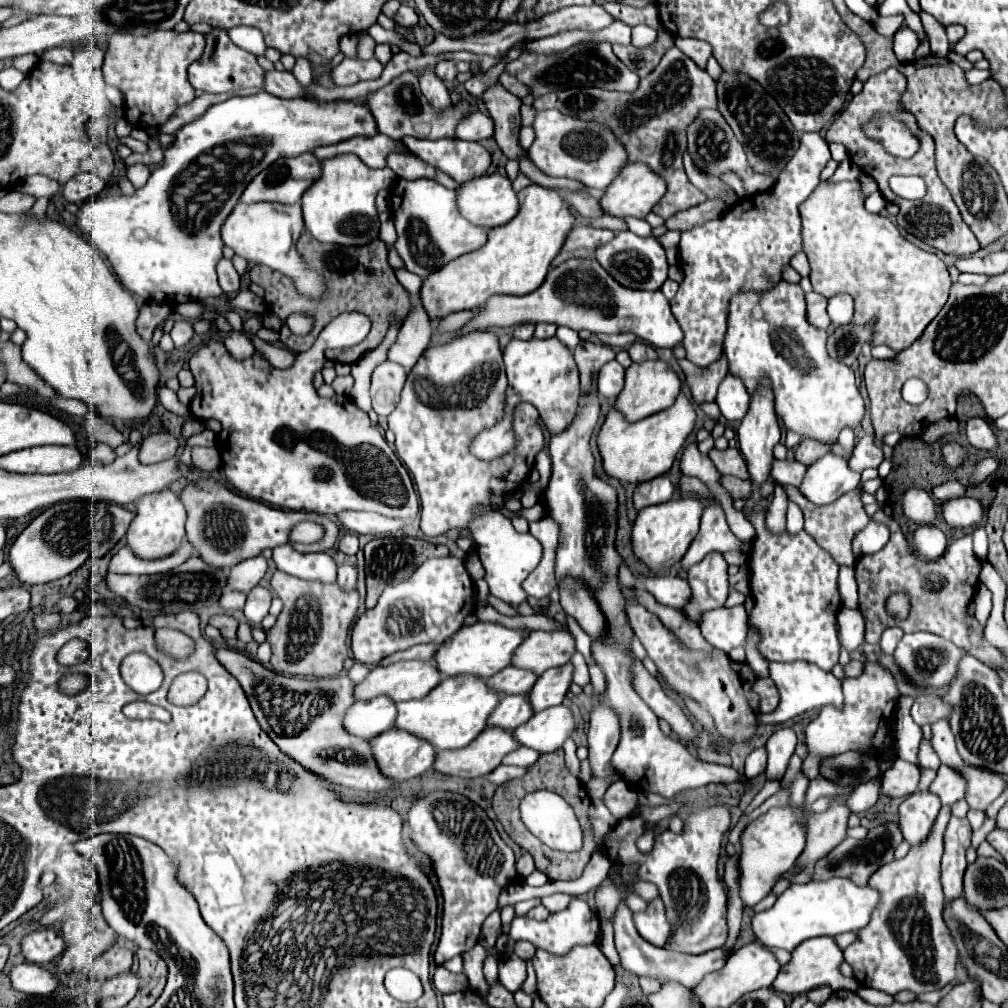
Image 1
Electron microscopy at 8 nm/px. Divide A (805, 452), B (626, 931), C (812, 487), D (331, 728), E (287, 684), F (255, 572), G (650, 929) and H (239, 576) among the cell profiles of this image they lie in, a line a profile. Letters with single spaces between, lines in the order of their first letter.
A
B
C
D E
F H
G

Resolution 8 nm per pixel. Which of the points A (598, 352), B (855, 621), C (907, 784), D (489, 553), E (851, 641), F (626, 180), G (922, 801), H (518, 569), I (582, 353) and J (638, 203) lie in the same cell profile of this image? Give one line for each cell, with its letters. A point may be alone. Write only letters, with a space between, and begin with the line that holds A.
A I
B E
C
D H
F J
G

